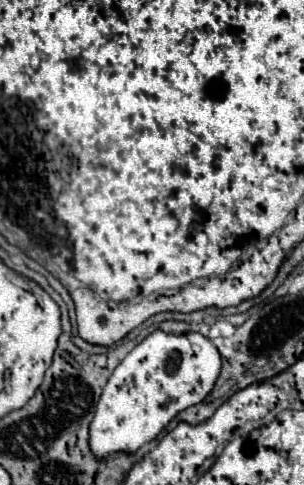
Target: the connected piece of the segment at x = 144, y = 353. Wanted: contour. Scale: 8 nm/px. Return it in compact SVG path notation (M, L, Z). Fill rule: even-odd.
M152 332L116 366L104 386L90 424L90 450L96 460L108 460L116 452L134 454L142 444L152 442L178 412L206 398L218 374L220 354L206 336Z

